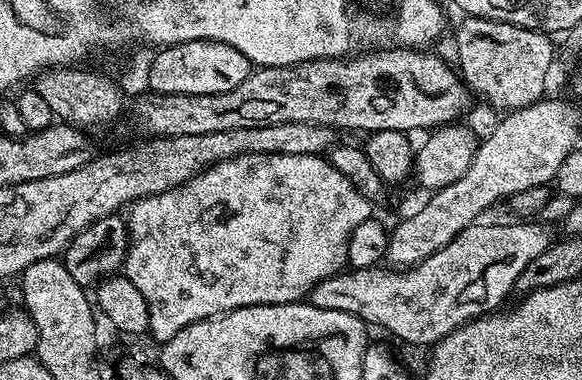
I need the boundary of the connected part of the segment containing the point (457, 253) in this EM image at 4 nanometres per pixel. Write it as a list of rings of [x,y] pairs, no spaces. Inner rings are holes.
[[[482,220],[464,228],[464,232],[444,244],[444,248],[432,252],[432,256],[412,267],[389,268],[390,270],[382,270],[378,266],[369,266],[367,270],[350,268],[328,276],[312,287],[308,301],[316,308],[355,314],[371,327],[379,326],[380,329],[395,334],[400,340],[399,343],[423,348],[433,347],[444,336],[461,328],[465,322],[497,311],[505,303],[502,301],[512,294],[520,272],[524,272],[524,268],[528,268],[528,264],[536,260],[540,252],[548,249],[556,238],[556,234],[548,227],[541,226],[538,220],[514,220],[511,226],[493,226],[486,221]]]

